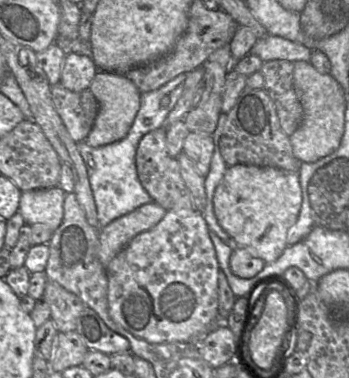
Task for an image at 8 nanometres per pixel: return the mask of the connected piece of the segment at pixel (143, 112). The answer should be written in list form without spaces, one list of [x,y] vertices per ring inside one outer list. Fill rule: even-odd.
[[[186,73],[176,76],[171,82],[160,88],[140,94],[140,108],[134,122],[125,138],[100,147],[91,147],[85,141],[77,143],[78,150],[85,163],[89,183],[93,192],[97,216],[100,227],[104,227],[113,220],[132,212],[138,207],[153,202],[152,197],[143,188],[136,170],[136,151],[140,140],[148,132],[164,127],[168,114],[173,108],[160,104],[161,99],[172,94],[186,79]],[[145,119],[150,119],[150,124],[145,124]]]

